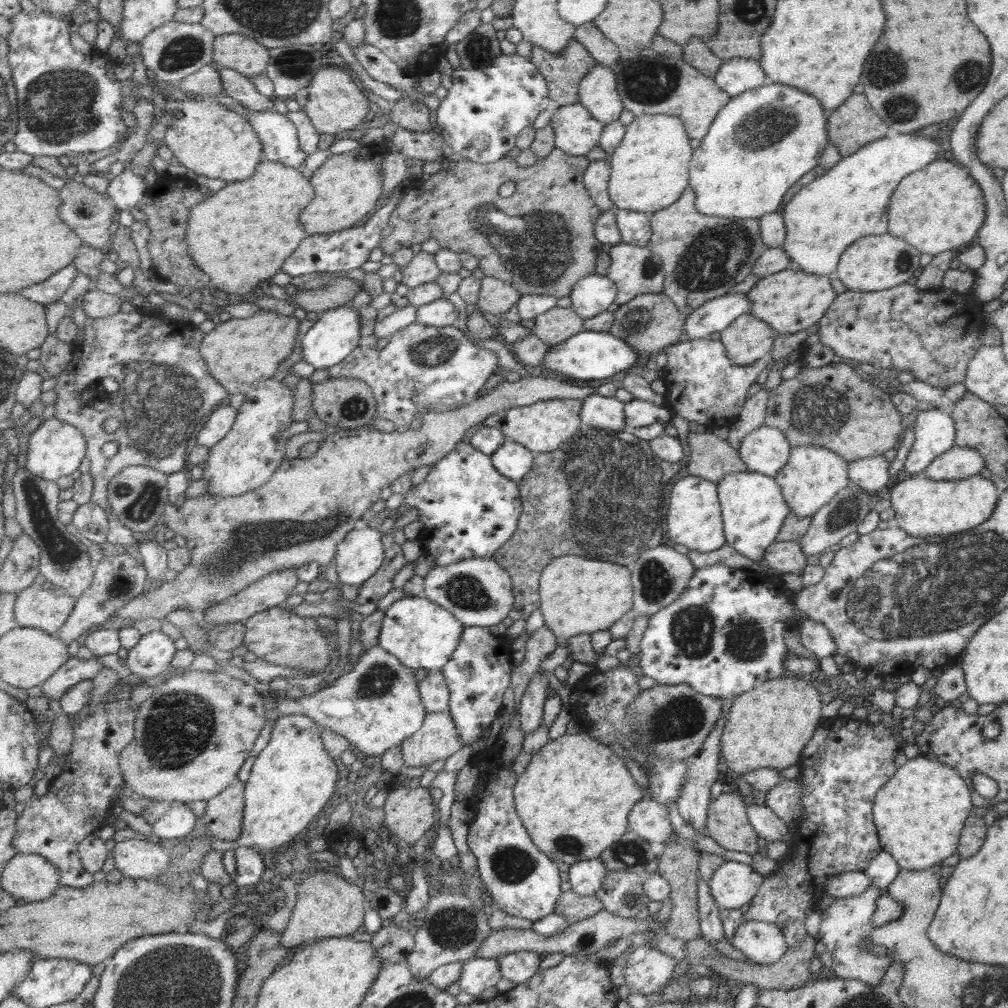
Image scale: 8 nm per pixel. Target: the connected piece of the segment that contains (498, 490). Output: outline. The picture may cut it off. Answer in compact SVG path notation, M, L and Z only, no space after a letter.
M463 441L435 465L423 483L412 486L405 506L419 510L425 528L418 540L440 566L469 558L494 558L517 534L525 510L520 481L506 476L494 464L493 455Z

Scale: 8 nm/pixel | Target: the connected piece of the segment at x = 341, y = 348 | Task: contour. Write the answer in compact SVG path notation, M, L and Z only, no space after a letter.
M348 307L335 308L320 315L320 319L305 334L303 338L303 358L318 368L332 368L344 362L365 339L362 337L362 323L360 310Z

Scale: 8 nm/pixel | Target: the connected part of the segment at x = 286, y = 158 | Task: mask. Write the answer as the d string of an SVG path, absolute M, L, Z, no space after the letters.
M276 110L252 111L247 114L254 122L254 129L266 144L265 160L275 161L299 169L306 162L308 153L302 148L299 129L289 115Z

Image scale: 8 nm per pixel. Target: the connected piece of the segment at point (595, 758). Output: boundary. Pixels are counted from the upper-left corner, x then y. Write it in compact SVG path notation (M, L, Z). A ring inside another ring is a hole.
M585 729L582 732L573 730L558 740L551 740L536 753L529 769L517 782L515 796L518 812L538 848L558 863L570 865L600 859L602 852L630 831L630 813L646 797L626 761L614 748L600 742Z

